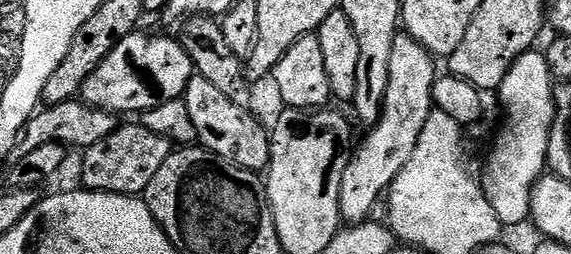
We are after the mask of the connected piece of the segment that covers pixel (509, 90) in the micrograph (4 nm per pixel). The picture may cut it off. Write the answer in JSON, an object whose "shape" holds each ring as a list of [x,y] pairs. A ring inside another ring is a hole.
{"shape":[[[532,50],[522,52],[513,62],[509,74],[497,89],[497,96],[503,103],[503,112],[507,117],[495,136],[495,145],[487,156],[487,177],[482,177],[483,193],[489,198],[489,206],[497,214],[497,218],[508,229],[515,228],[518,224],[528,223],[532,219],[531,199],[533,198],[535,184],[541,176],[548,171],[547,151],[549,150],[549,134],[555,117],[555,89],[551,74],[551,67],[547,65],[547,57],[542,51]]]}

